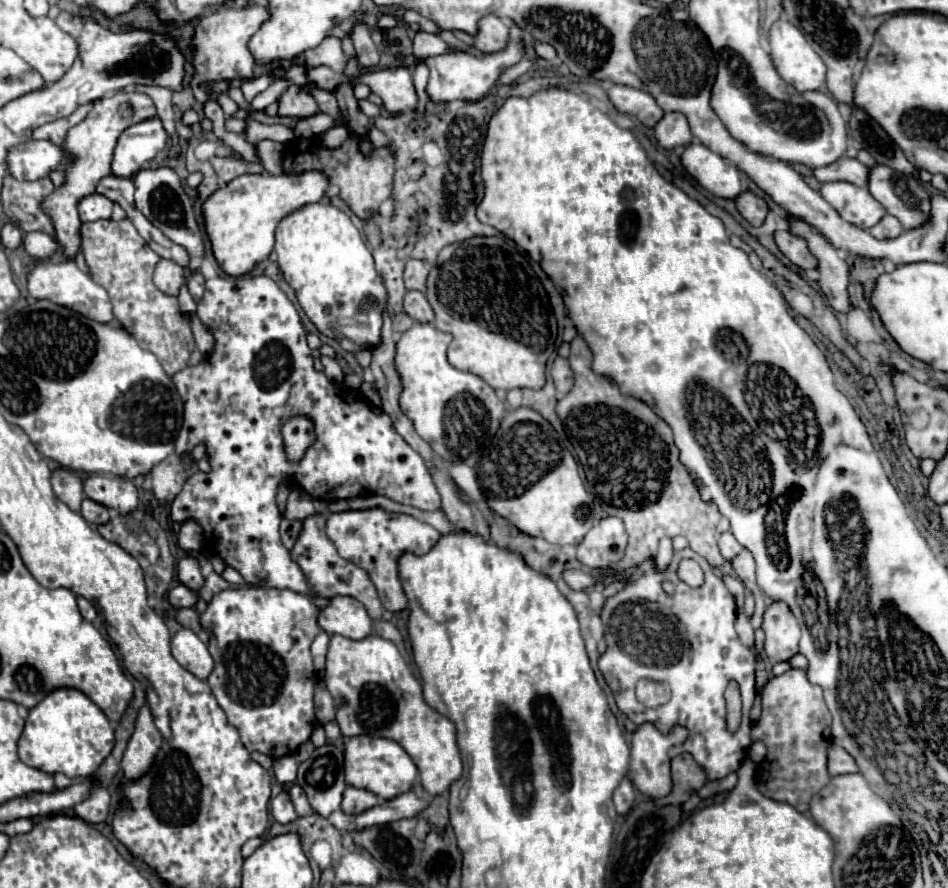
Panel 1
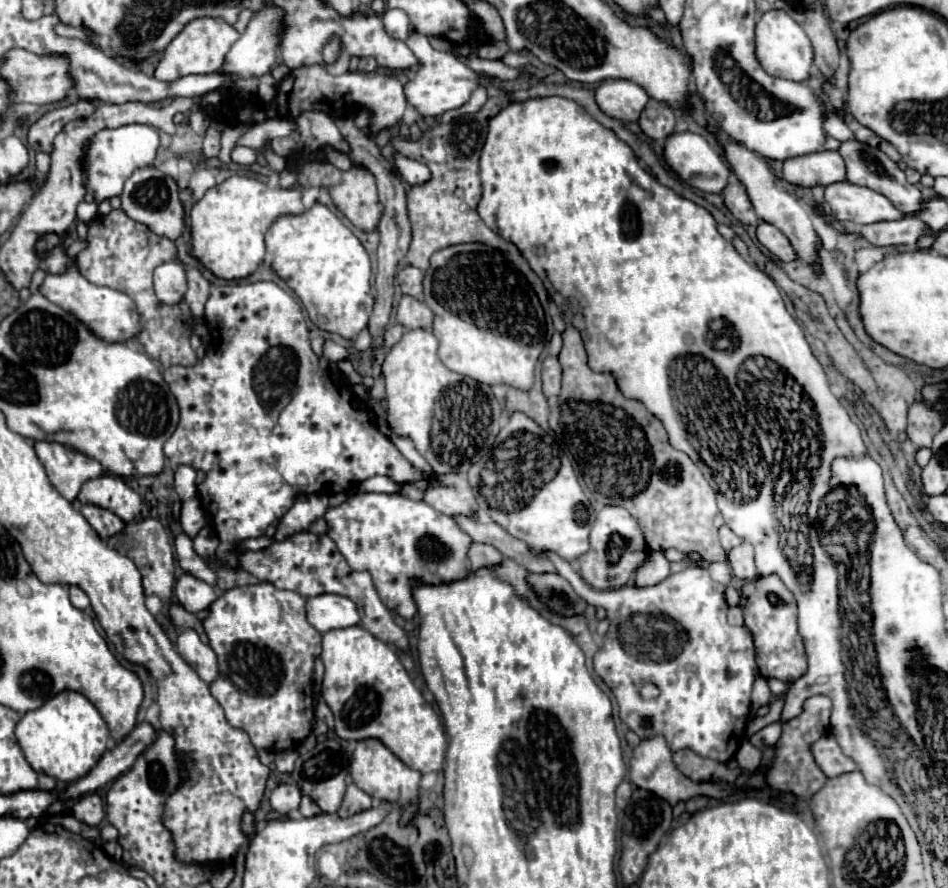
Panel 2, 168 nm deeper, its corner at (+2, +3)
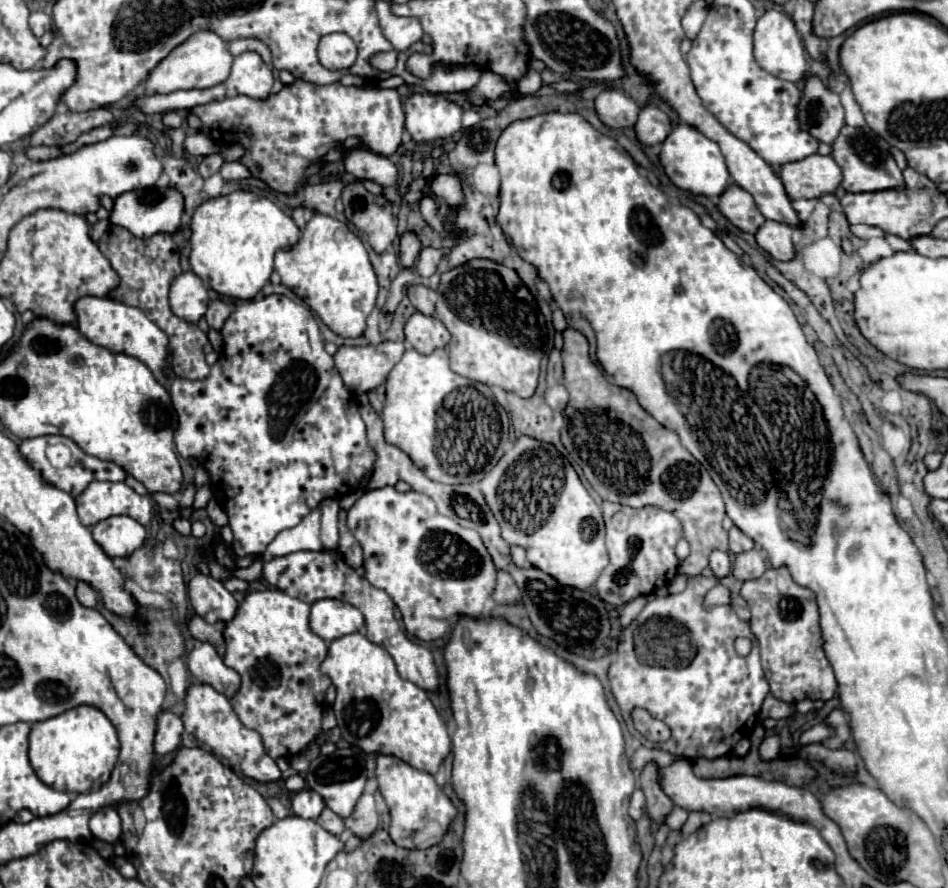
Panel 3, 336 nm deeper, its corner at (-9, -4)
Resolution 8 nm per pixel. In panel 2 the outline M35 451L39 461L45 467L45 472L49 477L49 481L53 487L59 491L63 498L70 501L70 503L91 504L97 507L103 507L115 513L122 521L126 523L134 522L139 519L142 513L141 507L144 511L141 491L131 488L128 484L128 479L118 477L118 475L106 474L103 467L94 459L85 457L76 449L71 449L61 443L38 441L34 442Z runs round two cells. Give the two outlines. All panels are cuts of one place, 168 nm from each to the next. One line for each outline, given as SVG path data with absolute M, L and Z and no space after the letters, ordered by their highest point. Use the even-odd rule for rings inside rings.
M38 441L34 447L49 481L70 503L77 503L85 481L106 474L100 463L61 443Z
M105 474L85 481L80 489L77 503L97 505L115 513L126 523L139 519L144 511L141 491L131 488L128 479Z

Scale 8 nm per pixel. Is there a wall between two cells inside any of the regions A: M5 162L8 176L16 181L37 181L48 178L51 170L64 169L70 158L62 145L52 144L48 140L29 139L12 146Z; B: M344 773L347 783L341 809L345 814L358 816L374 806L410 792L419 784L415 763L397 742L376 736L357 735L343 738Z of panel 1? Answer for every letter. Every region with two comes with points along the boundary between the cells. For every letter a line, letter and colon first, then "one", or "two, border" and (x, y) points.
A: one
B: two, border (348, 785), (368, 789), (383, 801)

